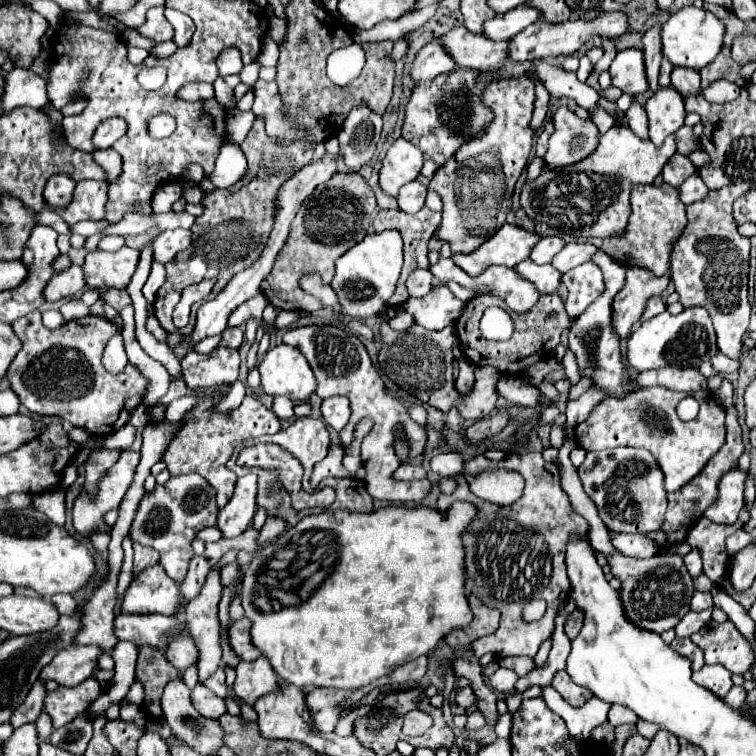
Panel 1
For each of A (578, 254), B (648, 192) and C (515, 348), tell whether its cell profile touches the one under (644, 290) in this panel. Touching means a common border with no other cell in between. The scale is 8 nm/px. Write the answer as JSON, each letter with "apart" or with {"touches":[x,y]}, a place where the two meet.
{"A":"apart","B":{"touches":[648,270]},"C":"apart"}

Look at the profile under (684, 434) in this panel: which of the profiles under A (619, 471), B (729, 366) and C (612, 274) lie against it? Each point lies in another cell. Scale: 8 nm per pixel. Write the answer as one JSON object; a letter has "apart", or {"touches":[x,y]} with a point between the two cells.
{"A":{"touches":[642,448]},"B":"apart","C":{"touches":[626,395]}}

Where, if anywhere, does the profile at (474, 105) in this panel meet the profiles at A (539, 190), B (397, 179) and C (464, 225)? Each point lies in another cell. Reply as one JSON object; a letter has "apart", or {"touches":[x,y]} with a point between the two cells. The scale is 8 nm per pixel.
{"A":"apart","B":{"touches":[414,145]},"C":{"touches":[486,125]}}

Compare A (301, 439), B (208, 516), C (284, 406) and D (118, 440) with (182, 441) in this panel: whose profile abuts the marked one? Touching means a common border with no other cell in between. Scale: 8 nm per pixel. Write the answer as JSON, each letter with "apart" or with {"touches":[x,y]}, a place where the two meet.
{"A":{"touches":[267,434]},"B":{"touches":[206,480]},"C":{"touches":[275,414]},"D":"apart"}

